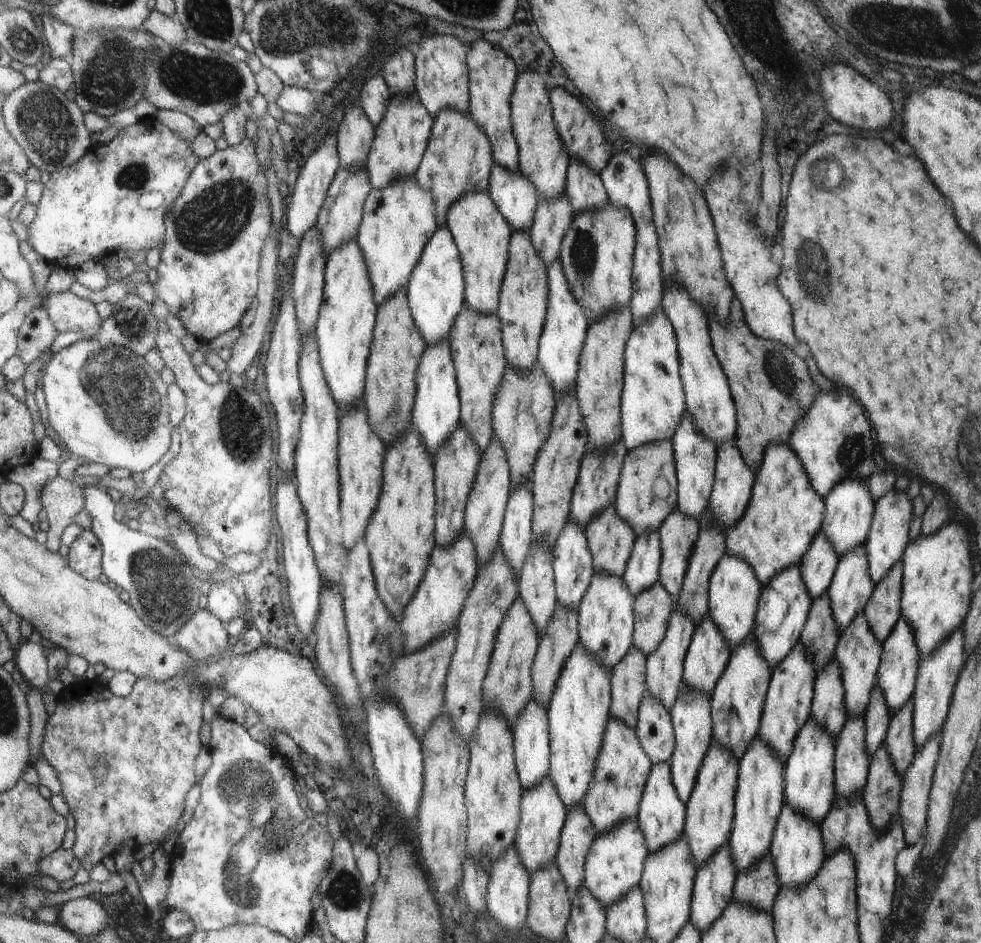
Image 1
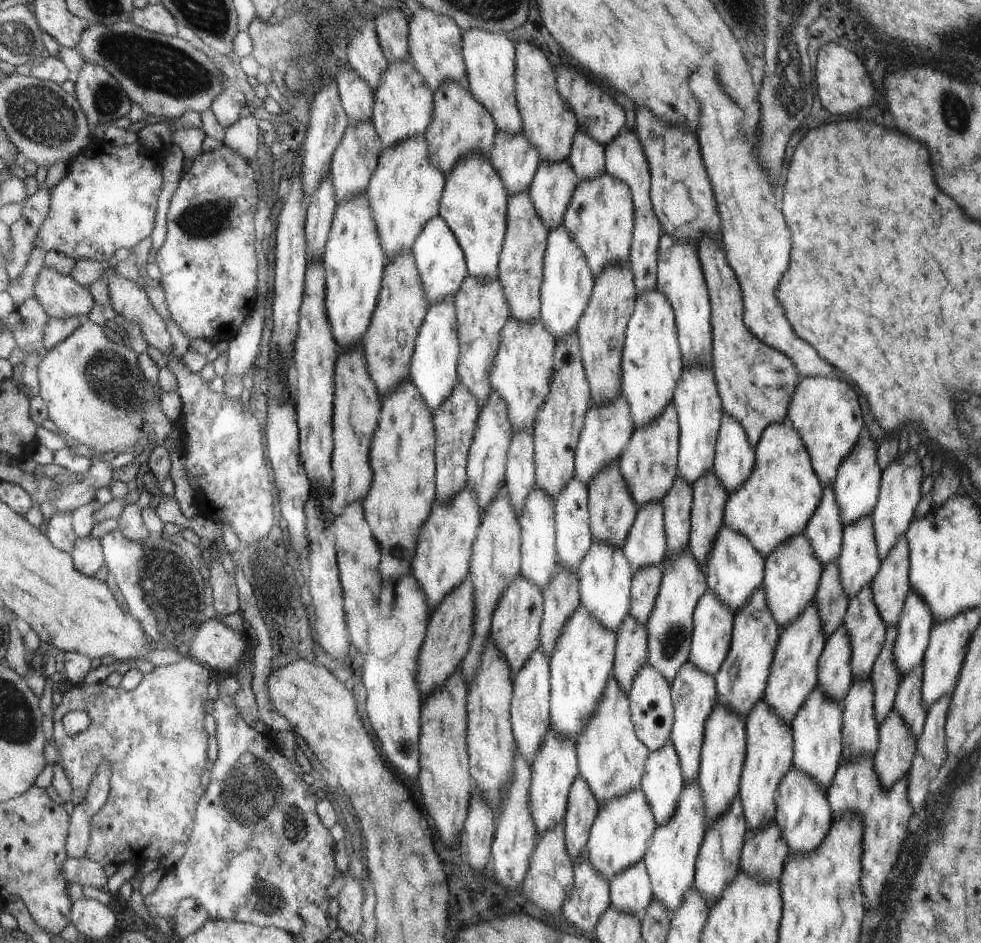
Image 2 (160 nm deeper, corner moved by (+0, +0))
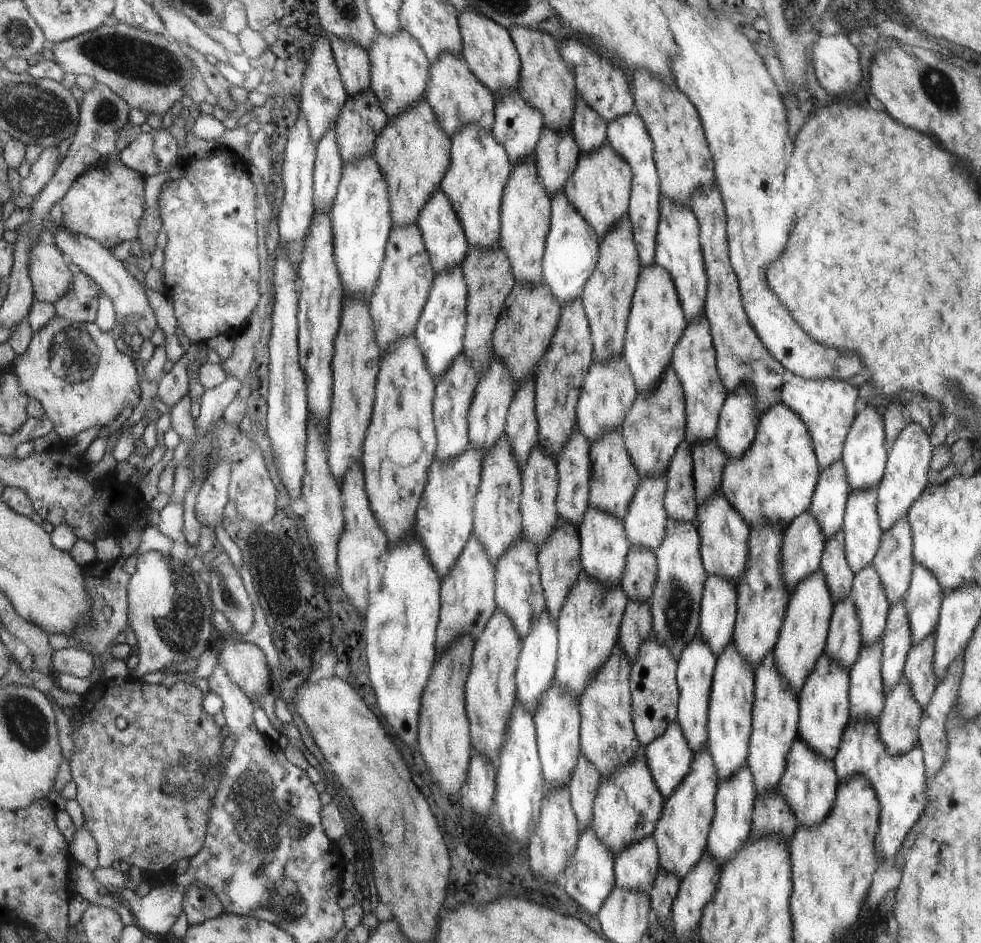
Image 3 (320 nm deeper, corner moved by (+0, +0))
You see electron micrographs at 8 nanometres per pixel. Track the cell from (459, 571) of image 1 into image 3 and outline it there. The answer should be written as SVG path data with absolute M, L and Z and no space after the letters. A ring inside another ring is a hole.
M471 444L452 462L432 462L432 478L428 478L428 490L424 490L424 502L420 502L420 514L416 514L416 524L420 524L416 528L420 530L420 538L424 538L420 542L441 581L455 568L474 534L475 498L482 481L483 458L483 448Z

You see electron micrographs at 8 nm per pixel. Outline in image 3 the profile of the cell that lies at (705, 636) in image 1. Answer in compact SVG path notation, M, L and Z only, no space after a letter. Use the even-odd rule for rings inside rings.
M708 576L703 590L699 637L712 650L724 654L732 643L738 617L738 584L724 576Z

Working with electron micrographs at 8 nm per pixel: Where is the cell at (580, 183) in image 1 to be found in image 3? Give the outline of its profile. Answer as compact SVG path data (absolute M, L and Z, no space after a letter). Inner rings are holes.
M579 100L570 132L581 154L602 148L607 141L607 124L584 102Z

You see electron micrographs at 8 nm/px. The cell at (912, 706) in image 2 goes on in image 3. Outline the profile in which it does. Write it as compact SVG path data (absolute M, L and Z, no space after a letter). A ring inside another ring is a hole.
M934 633L924 642L913 644L904 664L902 677L910 686L913 698L924 710L928 707L931 697L939 684L934 670L932 660L934 657Z

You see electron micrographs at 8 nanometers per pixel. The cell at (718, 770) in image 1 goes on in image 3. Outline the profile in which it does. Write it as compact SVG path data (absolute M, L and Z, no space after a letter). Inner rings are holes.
M732 645L724 650L718 662L715 684L711 690L706 745L716 767L718 782L722 784L724 780L730 780L735 773L747 765L754 726L755 670Z

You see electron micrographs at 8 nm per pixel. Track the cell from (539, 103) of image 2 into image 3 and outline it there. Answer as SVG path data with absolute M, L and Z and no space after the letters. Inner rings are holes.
M512 26L510 31L515 46L520 46L522 56L522 77L518 86L522 100L538 110L544 127L560 132L569 130L579 104L572 66L560 58L559 45L547 33L522 26Z

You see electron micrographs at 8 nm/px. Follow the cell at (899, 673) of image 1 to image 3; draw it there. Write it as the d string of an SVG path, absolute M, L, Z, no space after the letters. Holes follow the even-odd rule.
M916 564L911 589L904 597L912 644L924 642L924 638L935 632L939 623L939 613L947 595L948 590L944 592L936 576L928 568Z

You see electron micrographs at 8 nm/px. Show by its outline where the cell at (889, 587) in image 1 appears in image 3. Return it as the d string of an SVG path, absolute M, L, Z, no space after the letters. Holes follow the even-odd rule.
M900 518L890 530L883 532L882 545L873 562L889 606L902 602L910 583L912 570L911 524Z

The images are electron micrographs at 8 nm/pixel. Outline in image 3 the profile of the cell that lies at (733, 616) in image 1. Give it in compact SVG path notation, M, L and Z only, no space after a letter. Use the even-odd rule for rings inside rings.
M718 488L708 500L697 504L695 527L702 540L702 560L708 576L724 576L730 582L739 583L748 566L748 541L751 540L751 528L740 512L724 498Z

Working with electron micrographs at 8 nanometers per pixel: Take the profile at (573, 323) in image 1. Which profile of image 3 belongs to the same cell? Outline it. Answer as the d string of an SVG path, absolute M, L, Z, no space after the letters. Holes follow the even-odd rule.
M563 188L551 196L552 234L548 234L548 258L543 258L543 284L560 308L581 300L584 286L599 263L599 238L592 226L568 202Z

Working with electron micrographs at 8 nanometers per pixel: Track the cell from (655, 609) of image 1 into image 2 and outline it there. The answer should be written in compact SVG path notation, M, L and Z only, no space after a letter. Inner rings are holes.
M656 565L634 570L631 582L631 615L639 623L645 624L649 619L662 580L662 568Z

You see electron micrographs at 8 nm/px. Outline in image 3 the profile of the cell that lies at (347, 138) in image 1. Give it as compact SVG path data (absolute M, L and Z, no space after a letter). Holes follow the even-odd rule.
M329 37L334 61L338 68L346 94L352 98L360 92L371 90L370 60L364 48L354 42Z

